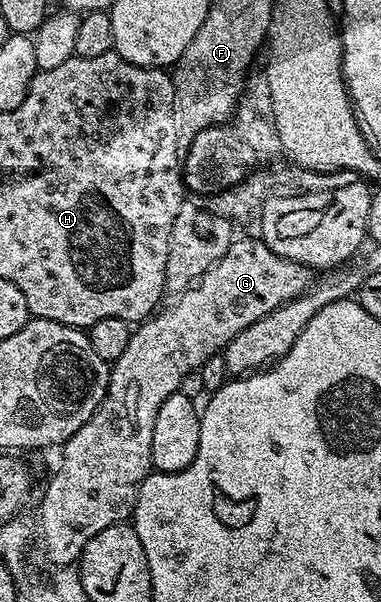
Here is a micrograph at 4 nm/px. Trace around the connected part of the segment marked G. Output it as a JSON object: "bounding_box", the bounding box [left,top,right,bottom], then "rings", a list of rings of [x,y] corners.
{"bounding_box":[37,238,310,566],"rings":[[[237,238],[227,254],[223,254],[221,261],[203,273],[193,287],[180,293],[170,308],[162,307],[133,328],[127,350],[123,350],[123,354],[112,361],[103,402],[87,423],[79,426],[79,430],[75,430],[75,434],[71,434],[71,438],[60,445],[61,461],[41,498],[41,537],[37,544],[47,563],[67,566],[80,561],[81,551],[87,542],[91,542],[91,538],[95,538],[95,534],[99,534],[99,530],[107,530],[107,526],[128,521],[132,517],[139,486],[149,477],[153,468],[151,434],[155,430],[159,406],[163,406],[163,402],[167,402],[167,398],[180,389],[183,378],[189,372],[200,370],[212,355],[223,353],[241,330],[310,291],[309,276],[310,269],[275,254],[264,240]]]}

